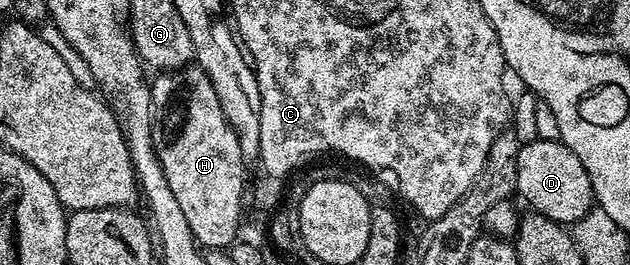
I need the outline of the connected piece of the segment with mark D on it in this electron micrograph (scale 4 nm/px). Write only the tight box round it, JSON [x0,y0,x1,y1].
[516,140,594,225]

